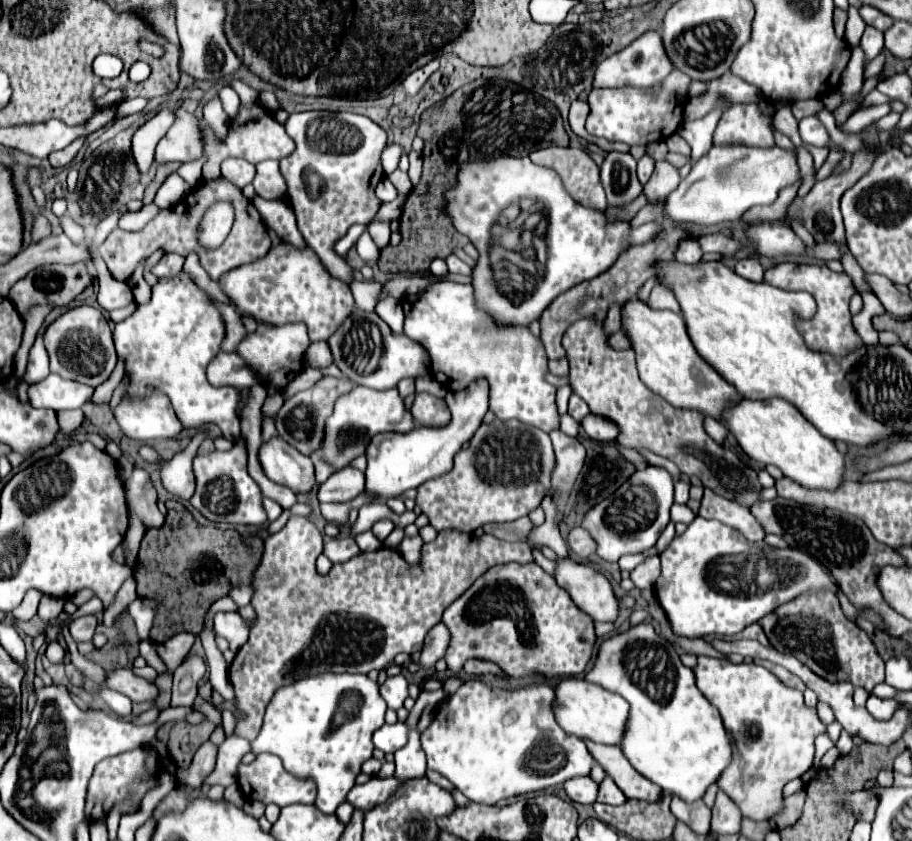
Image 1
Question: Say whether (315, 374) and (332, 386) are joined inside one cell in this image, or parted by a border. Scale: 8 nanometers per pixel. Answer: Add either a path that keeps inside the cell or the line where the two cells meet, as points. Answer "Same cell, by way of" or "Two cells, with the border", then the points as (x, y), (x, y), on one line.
Two cells, with the border (284, 400), (289, 399), (289, 397), (292, 397), (293, 395), (296, 395), (299, 391), (310, 389), (316, 382), (319, 382), (326, 376)

